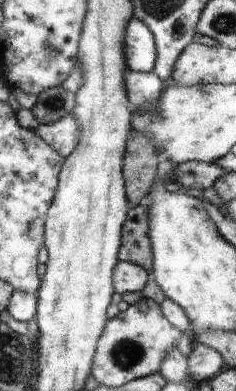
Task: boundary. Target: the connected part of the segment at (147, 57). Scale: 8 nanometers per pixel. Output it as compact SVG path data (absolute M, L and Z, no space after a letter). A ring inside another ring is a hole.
M133 18L126 29L125 55L127 67L134 72L152 73L156 61L156 45L150 29Z

